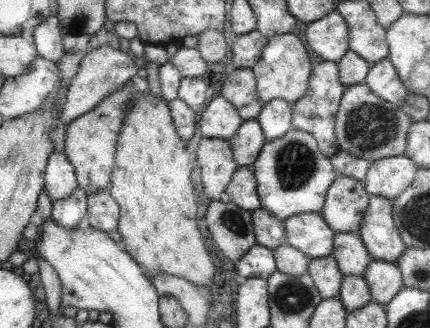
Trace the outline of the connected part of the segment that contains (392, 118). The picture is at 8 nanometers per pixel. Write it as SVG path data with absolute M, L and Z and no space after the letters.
M367 84L347 87L340 104L336 115L336 136L342 150L369 162L396 157L408 150L409 129L413 125L411 116L378 97Z

